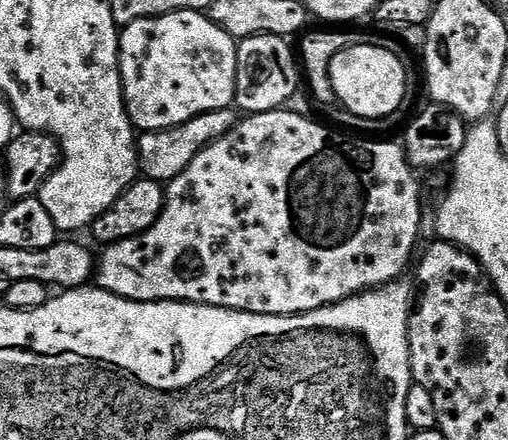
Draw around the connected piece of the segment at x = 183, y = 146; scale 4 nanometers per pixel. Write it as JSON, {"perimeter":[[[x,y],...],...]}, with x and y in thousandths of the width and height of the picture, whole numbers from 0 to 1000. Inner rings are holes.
{"perimeter":[[[447,241],[421,255],[398,255],[398,264],[382,264],[382,273],[366,273],[366,282],[350,282],[333,295],[293,295],[278,302],[268,325],[268,350],[276,357],[274,393],[305,414],[339,414],[358,400],[366,382],[374,382],[374,364],[382,364],[390,345],[451,305],[474,268],[470,248]]]}

